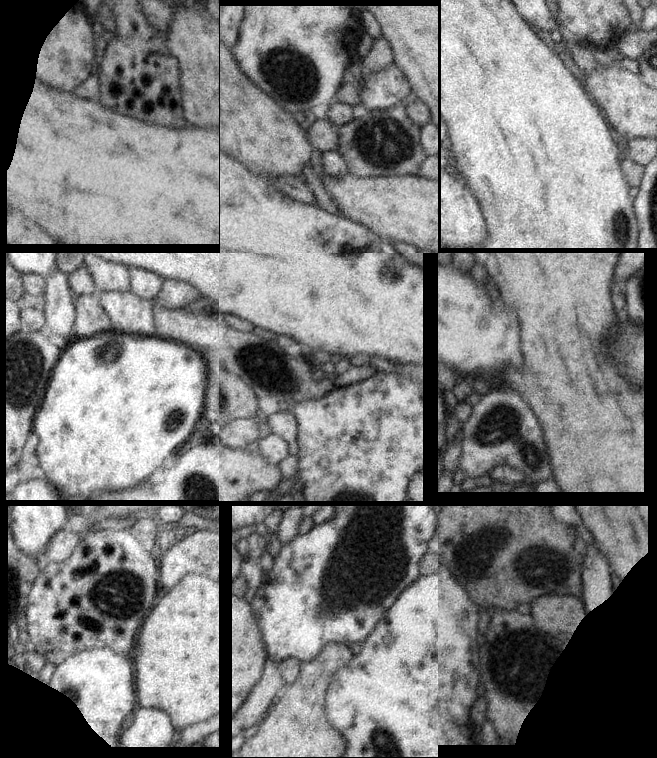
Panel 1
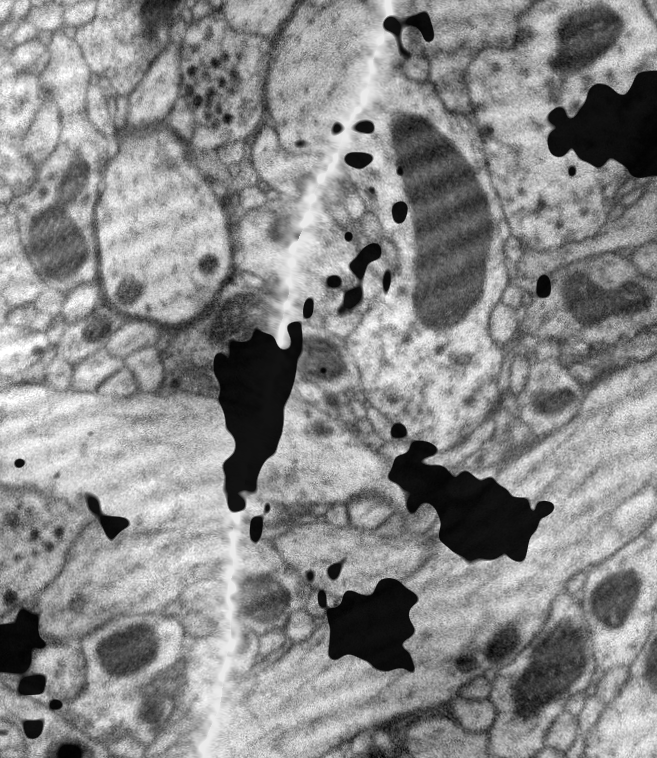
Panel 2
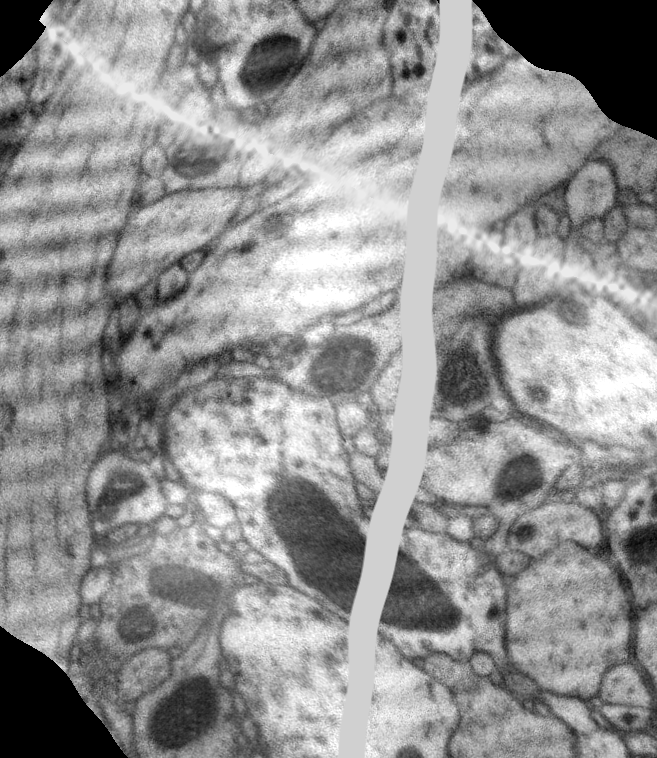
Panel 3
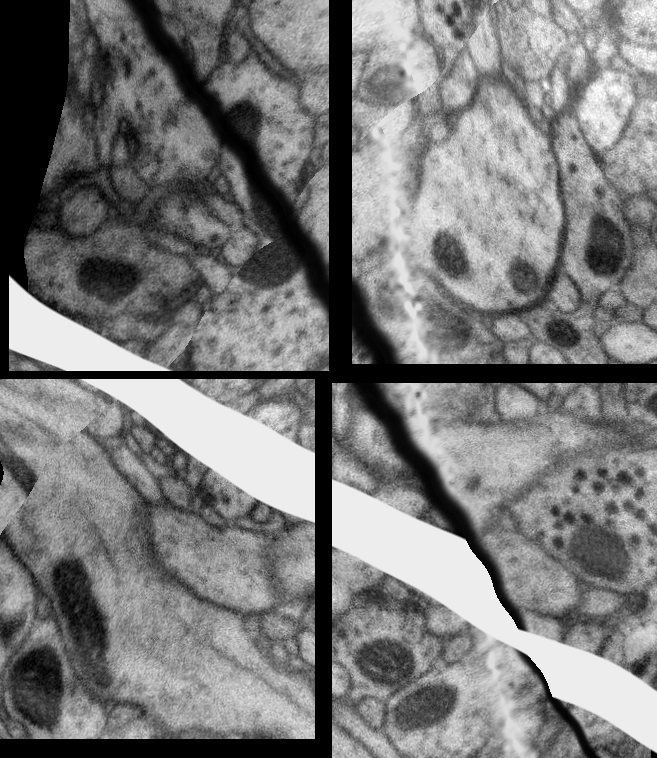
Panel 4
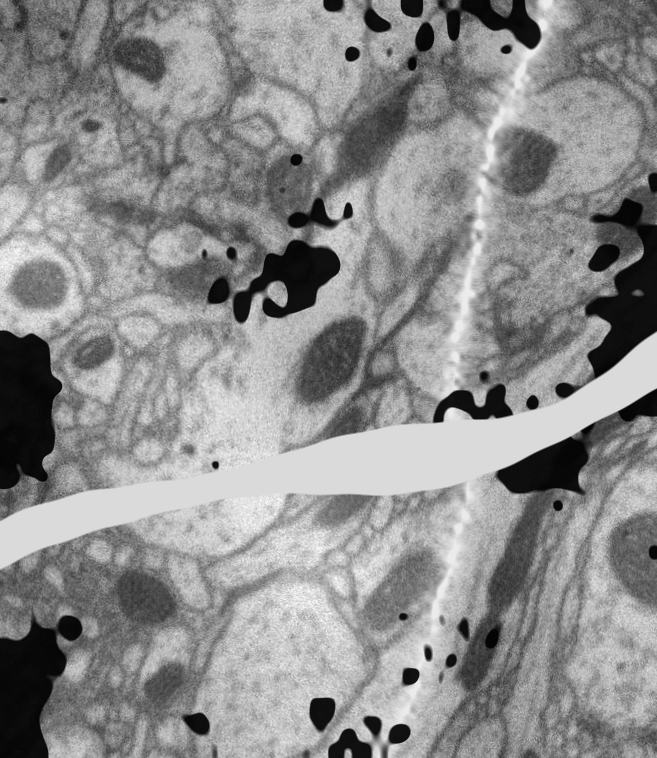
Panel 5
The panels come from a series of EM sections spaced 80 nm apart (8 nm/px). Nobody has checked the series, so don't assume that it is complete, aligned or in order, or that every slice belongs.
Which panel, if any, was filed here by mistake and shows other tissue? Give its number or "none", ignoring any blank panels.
5

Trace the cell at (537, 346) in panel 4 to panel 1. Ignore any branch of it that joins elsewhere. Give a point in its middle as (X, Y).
(109, 275)

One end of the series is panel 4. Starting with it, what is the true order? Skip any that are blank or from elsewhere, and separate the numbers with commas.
4, 2, 3, 1

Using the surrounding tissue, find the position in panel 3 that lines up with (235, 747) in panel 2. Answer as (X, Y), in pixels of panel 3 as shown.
(114, 23)

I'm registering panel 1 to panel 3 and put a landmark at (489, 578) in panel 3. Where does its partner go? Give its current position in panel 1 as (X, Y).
(261, 593)

